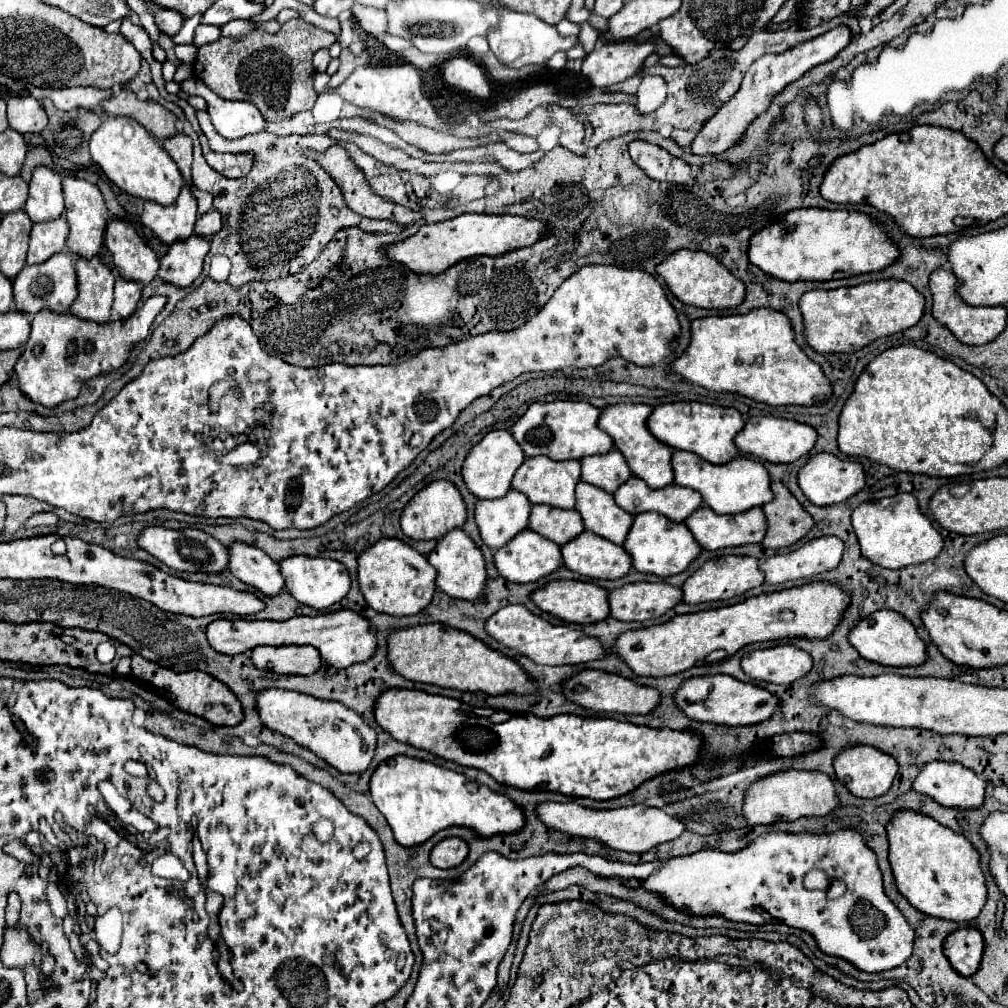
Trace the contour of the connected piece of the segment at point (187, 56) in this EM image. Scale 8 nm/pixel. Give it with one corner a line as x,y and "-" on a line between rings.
187,44
187,46
175,46
175,54
177,54
177,58
179,58
181,62
191,64
191,62
195,60
195,56
197,56
197,48
195,48
193,44

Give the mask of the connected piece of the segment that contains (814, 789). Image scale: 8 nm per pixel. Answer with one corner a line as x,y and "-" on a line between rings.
789,770
757,780
745,796
743,814
747,822
755,826
755,824
775,824
783,820
791,822
805,816
827,816
837,806
839,806
839,798
835,792
835,784
827,774

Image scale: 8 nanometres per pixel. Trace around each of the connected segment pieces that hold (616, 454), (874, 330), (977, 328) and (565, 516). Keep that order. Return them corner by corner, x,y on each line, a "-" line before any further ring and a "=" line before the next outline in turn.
611,450
609,454
587,456
585,460
581,460
581,464
581,480
595,484
609,494
613,494
621,484
625,484
633,476
629,464
625,462
625,456
619,450
=
877,280
853,288
811,290
801,296
807,342
821,354
857,352
877,338
915,326
925,312
925,296
903,280
=
935,270
931,276
931,294
933,294
933,316
945,324
959,342
963,344
987,344
993,338
997,338
1007,324
1007,308
1005,306
991,306
991,308
979,308
979,306
971,306
965,304
961,300
961,296
957,294
957,286
961,282
957,280
957,276
951,270
=
533,506
529,528
559,546
585,532
583,518
577,510
557,510
553,506

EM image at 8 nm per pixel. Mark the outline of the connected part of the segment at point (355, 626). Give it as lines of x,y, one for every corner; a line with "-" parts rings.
337,610
319,616
295,616
285,622
269,620
215,620
207,628
209,644
223,654
241,654
255,646
287,646
287,644
309,644
321,652
321,658
335,668
347,668
359,662
367,662
377,650
377,638
373,624
353,610

